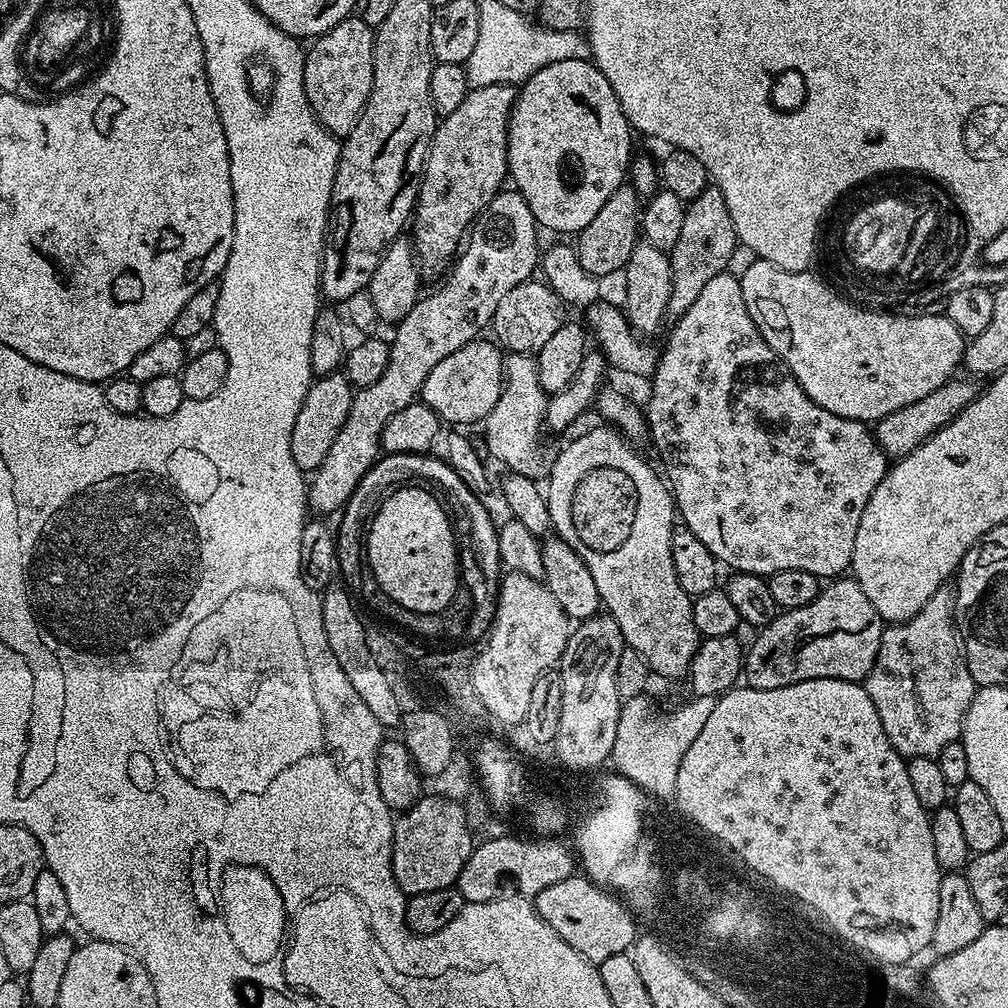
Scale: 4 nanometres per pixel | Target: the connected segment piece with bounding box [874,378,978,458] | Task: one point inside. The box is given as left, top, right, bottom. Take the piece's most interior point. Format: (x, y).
(900, 432)

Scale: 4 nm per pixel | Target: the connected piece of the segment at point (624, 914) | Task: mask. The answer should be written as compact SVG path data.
M573 874L562 882L554 882L554 886L546 886L536 895L534 903L538 914L559 934L562 942L574 946L591 964L599 966L606 958L614 958L614 954L628 952L638 939L637 920L625 901L593 884L584 874Z

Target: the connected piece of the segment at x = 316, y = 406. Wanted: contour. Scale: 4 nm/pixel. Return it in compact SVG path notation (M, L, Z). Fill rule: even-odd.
M343 374L319 377L309 386L290 436L290 454L294 454L294 462L298 462L301 472L312 474L322 466L326 454L330 454L330 446L334 446L334 438L338 438L338 430L346 422L346 414L350 414L353 395L353 385Z

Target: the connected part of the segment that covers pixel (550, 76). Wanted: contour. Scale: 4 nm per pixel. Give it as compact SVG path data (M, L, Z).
M586 60L554 62L550 66L542 66L542 70L538 70L529 80L525 80L523 84L519 85L516 101L508 119L508 176L511 183L512 180L516 183L513 184L515 191L520 192L522 198L526 198L526 206L530 206L537 225L541 229L549 228L552 232L578 234L583 228L590 226L594 214L598 214L598 210L602 210L606 198L610 198L610 194L614 194L614 190L618 190L621 184L625 183L630 172L630 161L634 156L632 136L634 137L634 129L629 124L626 114L610 86L610 82L606 82L606 78L595 64Z

